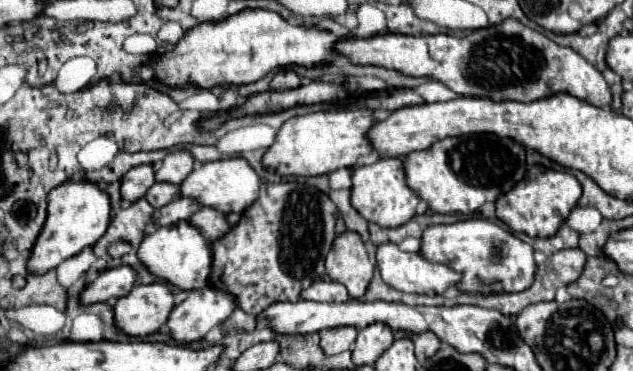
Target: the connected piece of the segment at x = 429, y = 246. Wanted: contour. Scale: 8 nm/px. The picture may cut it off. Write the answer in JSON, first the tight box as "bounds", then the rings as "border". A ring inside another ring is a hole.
{"bounds":[419,219,537,295],"border":[[[467,219],[451,225],[431,225],[423,231],[419,253],[427,257],[427,261],[451,265],[455,271],[461,271],[461,273],[475,271],[475,275],[483,283],[475,275],[463,275],[463,281],[455,285],[459,291],[473,293],[473,295],[524,291],[533,284],[537,269],[533,247],[487,219]]]}

